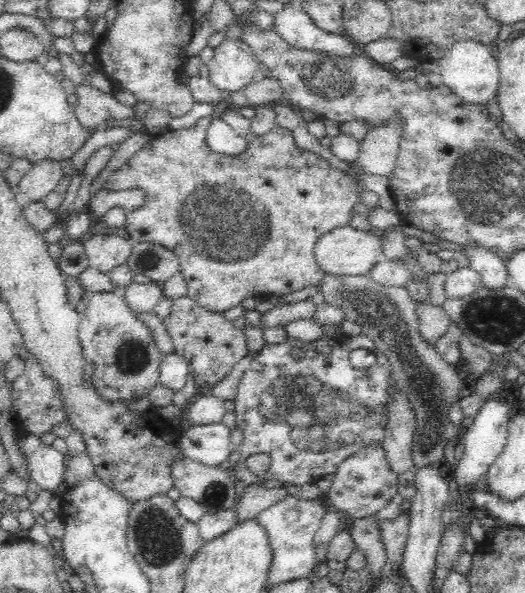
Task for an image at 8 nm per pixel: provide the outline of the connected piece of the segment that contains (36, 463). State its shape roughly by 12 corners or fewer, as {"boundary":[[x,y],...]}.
{"boundary":[[43,444],[27,457],[31,477],[55,492],[64,481],[63,457]]}

